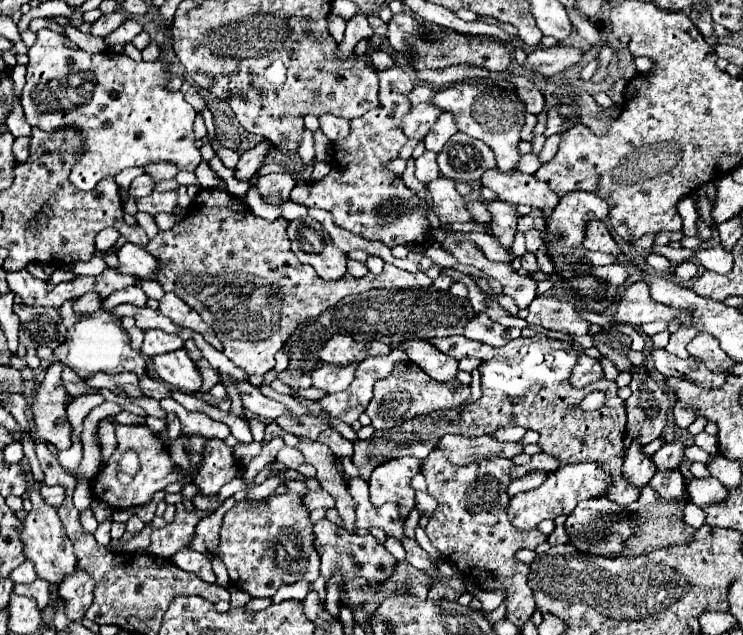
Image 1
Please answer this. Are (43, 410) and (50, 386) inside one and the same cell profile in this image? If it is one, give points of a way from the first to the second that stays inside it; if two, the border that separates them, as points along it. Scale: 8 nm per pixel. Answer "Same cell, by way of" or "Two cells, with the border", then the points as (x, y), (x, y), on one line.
Same cell, by way of (42, 408)

